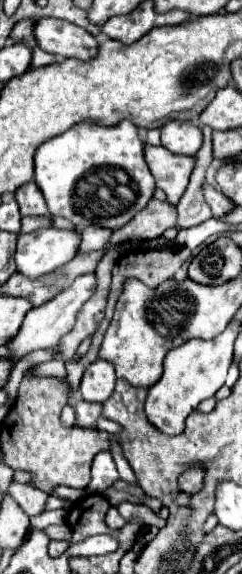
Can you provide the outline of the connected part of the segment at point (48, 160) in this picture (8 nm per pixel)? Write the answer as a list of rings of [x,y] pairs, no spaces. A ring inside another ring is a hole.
[[[123,120],[117,126],[109,128],[81,122],[69,132],[41,144],[35,152],[35,182],[47,200],[51,216],[63,216],[71,220],[77,230],[83,230],[87,226],[117,230],[125,226],[139,210],[143,210],[155,192],[155,180],[143,158],[143,142],[137,136],[137,126],[129,120]]]

